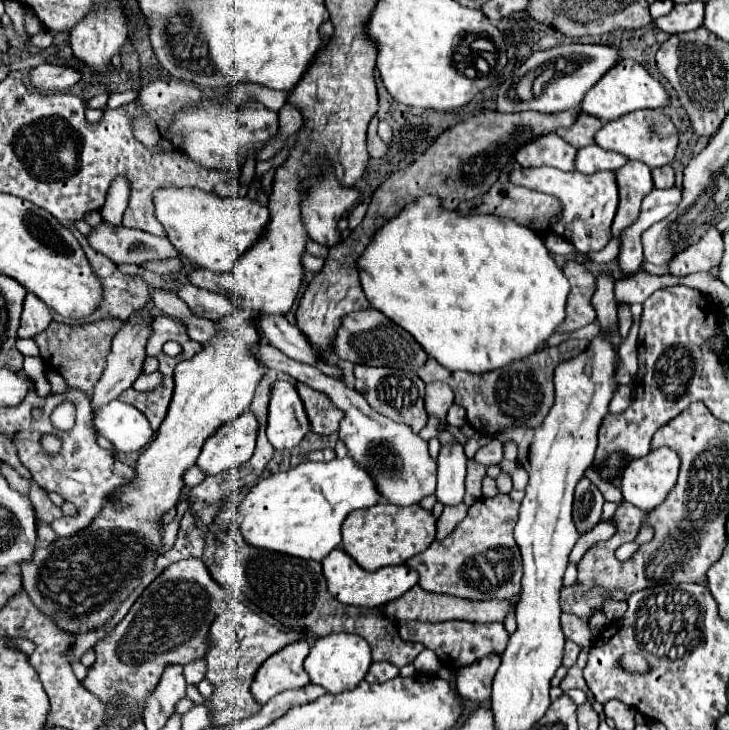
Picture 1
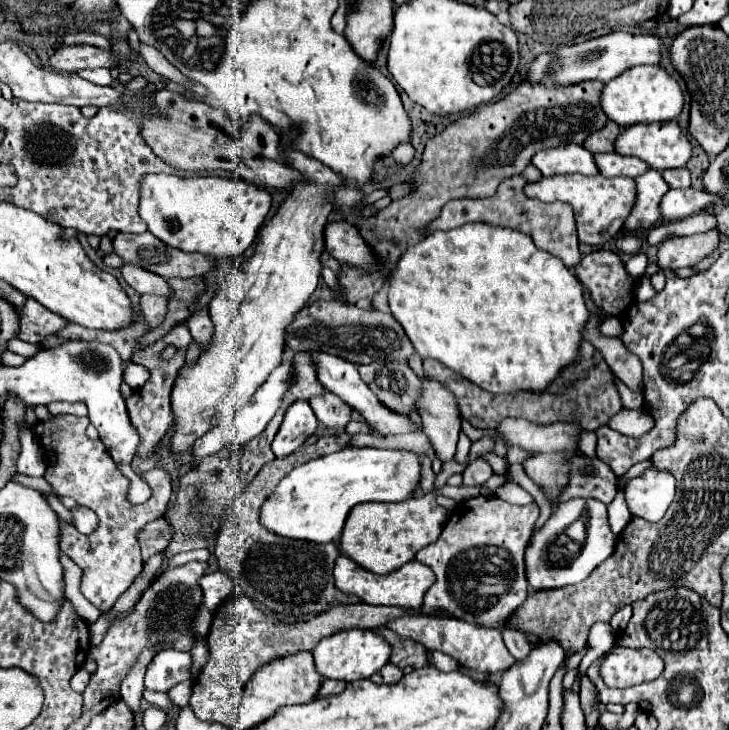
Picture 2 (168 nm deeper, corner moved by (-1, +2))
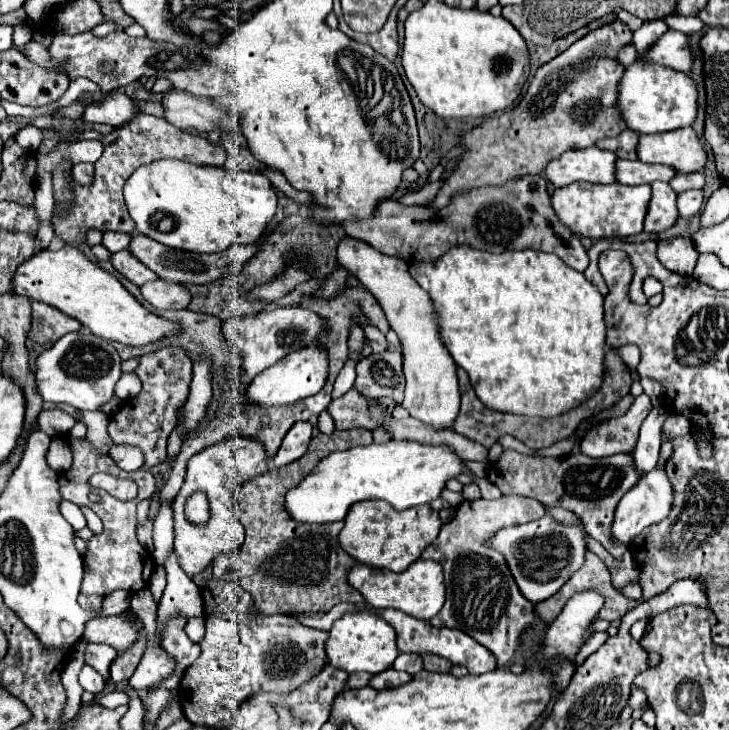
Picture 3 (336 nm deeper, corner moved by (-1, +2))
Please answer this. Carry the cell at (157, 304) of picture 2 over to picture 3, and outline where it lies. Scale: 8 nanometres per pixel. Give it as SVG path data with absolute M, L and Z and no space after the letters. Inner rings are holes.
M156 279L150 283L144 283L140 287L144 299L152 303L156 309L186 309L190 303L190 293L184 285L170 283L164 279Z

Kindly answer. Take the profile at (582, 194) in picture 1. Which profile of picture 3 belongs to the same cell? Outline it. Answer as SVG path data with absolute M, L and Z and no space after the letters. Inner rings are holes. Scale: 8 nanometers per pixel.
M572 183L568 187L556 189L552 195L552 207L560 221L572 229L578 237L606 239L606 237L628 237L642 233L644 217L648 211L648 201L652 197L650 185L594 185L594 183Z

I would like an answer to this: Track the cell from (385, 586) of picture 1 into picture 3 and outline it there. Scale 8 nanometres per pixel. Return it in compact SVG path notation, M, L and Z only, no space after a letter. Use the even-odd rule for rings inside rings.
M418 559L414 561L406 571L402 573L392 573L388 569L376 569L358 563L350 575L348 583L358 589L366 603L370 603L374 609L398 609L404 611L416 619L432 619L444 605L446 601L446 585L444 585L444 571L438 565L438 561L424 561Z

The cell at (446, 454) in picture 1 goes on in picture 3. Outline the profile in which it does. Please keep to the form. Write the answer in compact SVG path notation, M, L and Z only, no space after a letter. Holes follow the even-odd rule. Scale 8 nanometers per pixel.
M342 239L338 245L338 261L344 269L356 275L368 291L372 291L372 295L384 309L390 327L400 339L406 375L406 397L402 405L406 407L406 411L436 429L452 427L460 411L460 391L456 379L458 367L452 361L446 345L440 341L436 309L428 293L420 289L420 285L412 279L412 275L408 273L408 265L402 259L378 253L374 247L362 241Z

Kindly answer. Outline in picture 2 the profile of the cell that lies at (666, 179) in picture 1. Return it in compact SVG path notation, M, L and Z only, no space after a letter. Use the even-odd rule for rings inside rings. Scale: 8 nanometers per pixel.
M686 167L662 171L662 177L670 187L690 187L690 173Z

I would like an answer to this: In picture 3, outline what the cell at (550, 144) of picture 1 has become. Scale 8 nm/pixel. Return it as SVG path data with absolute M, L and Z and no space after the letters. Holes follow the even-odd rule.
M598 149L568 151L562 157L554 159L546 167L546 177L554 187L566 187L574 181L590 183L616 183L616 153Z

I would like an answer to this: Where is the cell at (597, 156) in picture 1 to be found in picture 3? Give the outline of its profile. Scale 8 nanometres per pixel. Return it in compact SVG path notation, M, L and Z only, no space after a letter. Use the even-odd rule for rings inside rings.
M624 161L616 163L616 177L624 185L640 185L640 183L654 183L654 181L670 181L676 177L676 169L668 165L648 165L642 161Z

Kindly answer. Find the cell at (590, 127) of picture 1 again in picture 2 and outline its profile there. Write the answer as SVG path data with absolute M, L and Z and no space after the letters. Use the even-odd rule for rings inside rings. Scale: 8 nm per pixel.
M606 121L604 129L600 129L600 133L592 133L592 137L586 137L582 145L592 153L608 153L614 151L614 139L618 137L618 133L620 127L614 121Z

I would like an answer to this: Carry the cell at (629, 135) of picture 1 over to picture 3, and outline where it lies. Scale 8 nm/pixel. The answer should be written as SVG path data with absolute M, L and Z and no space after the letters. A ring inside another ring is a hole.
M692 127L640 135L638 159L644 163L662 163L678 169L680 173L702 171L706 165L706 149Z

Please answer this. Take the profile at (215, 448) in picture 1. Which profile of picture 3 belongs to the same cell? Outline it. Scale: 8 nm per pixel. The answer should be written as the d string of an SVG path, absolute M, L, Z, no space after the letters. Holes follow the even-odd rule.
M308 345L304 349L288 353L284 359L258 373L248 387L248 399L262 409L288 405L318 393L326 385L326 379L328 379L328 349L322 345Z

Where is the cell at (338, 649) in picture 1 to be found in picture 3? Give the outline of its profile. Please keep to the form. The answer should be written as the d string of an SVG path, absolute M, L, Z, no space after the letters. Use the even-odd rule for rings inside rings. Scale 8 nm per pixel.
M356 611L346 613L344 617L332 623L330 637L326 641L326 653L332 667L344 669L348 673L380 673L392 667L400 651L396 647L396 631L386 621L380 621L380 617L376 617L372 611Z

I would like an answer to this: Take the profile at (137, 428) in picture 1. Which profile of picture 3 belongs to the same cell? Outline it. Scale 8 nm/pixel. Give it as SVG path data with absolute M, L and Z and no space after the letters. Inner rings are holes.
M66 333L38 357L36 383L44 401L68 403L80 411L96 411L114 397L114 385L120 379L120 355L110 341L92 333Z

